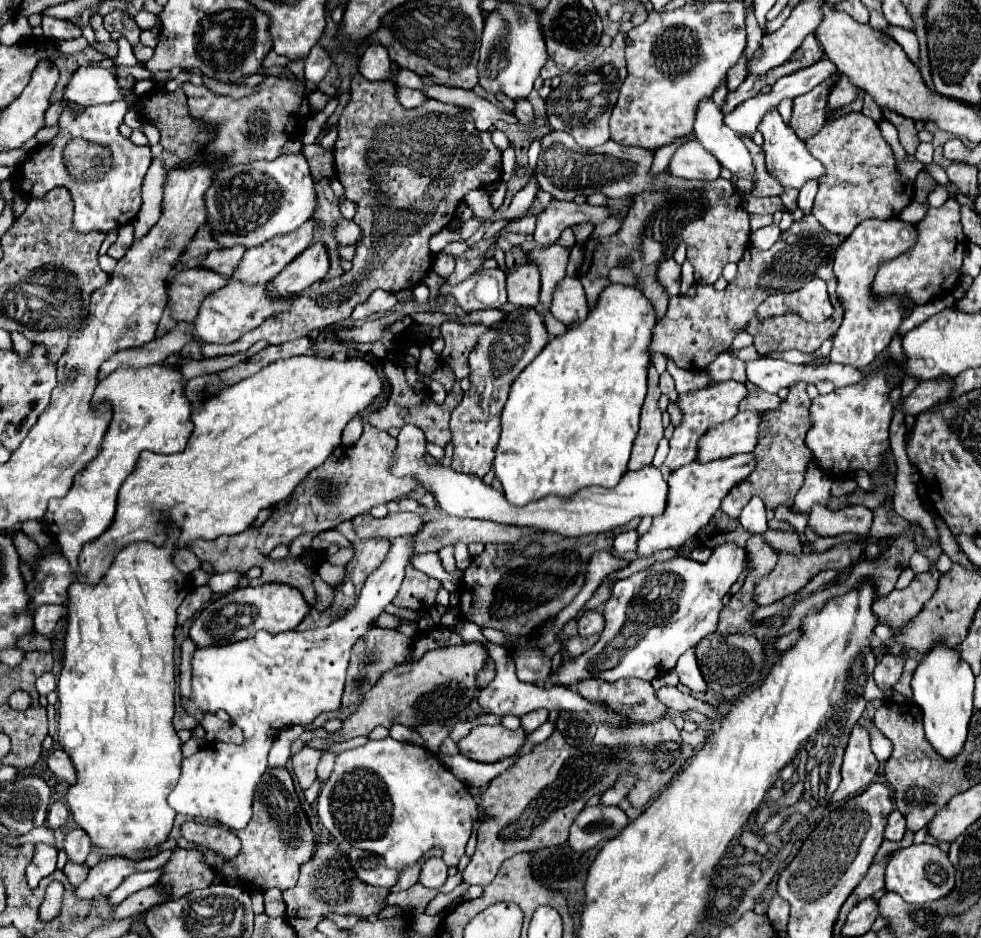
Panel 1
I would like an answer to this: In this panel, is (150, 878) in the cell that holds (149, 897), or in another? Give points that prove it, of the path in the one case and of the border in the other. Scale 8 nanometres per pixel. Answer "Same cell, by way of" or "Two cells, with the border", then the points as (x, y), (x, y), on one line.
Two cells, with the border (116, 905), (119, 905), (121, 902), (123, 902), (123, 900), (125, 900), (125, 898), (128, 898), (131, 894), (134, 894), (139, 890), (154, 886)

